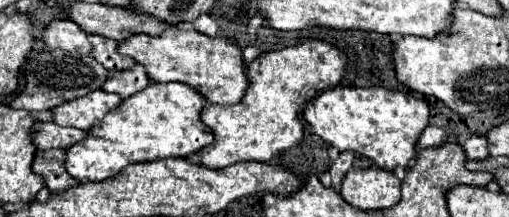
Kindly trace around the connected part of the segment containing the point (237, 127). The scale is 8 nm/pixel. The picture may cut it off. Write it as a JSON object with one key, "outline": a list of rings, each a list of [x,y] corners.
{"outline":[[[306,40],[298,46],[274,50],[268,54],[260,54],[254,62],[246,66],[246,76],[248,76],[248,88],[244,98],[234,104],[234,106],[208,106],[204,104],[200,118],[202,122],[212,130],[214,142],[202,150],[198,150],[198,164],[206,168],[226,168],[236,162],[268,162],[274,158],[278,152],[288,150],[296,146],[302,140],[304,128],[300,122],[300,110],[320,92],[336,86],[346,74],[346,56],[332,44],[322,42],[322,40]]]}

